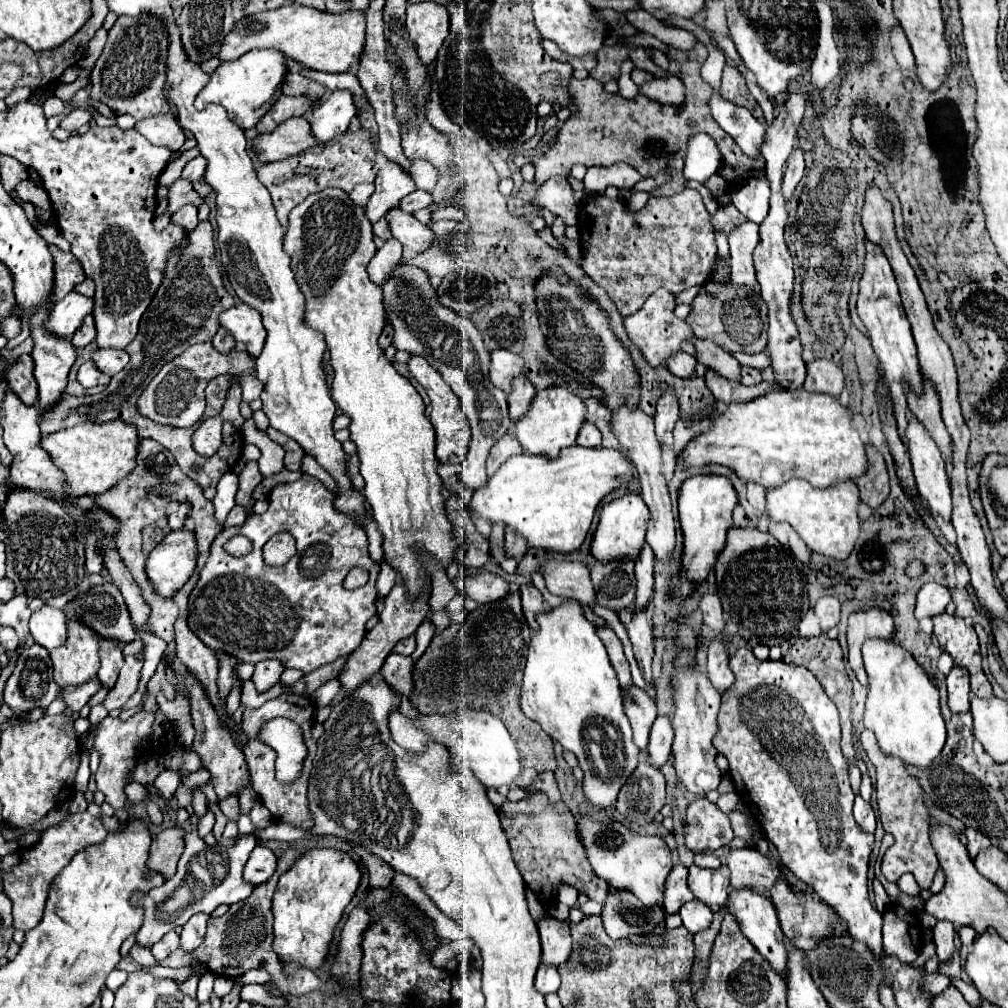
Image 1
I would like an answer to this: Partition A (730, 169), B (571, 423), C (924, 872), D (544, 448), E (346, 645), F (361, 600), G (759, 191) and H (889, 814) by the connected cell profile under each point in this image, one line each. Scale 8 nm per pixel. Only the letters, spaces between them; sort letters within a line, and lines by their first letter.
A
B D
C H
E F
G

